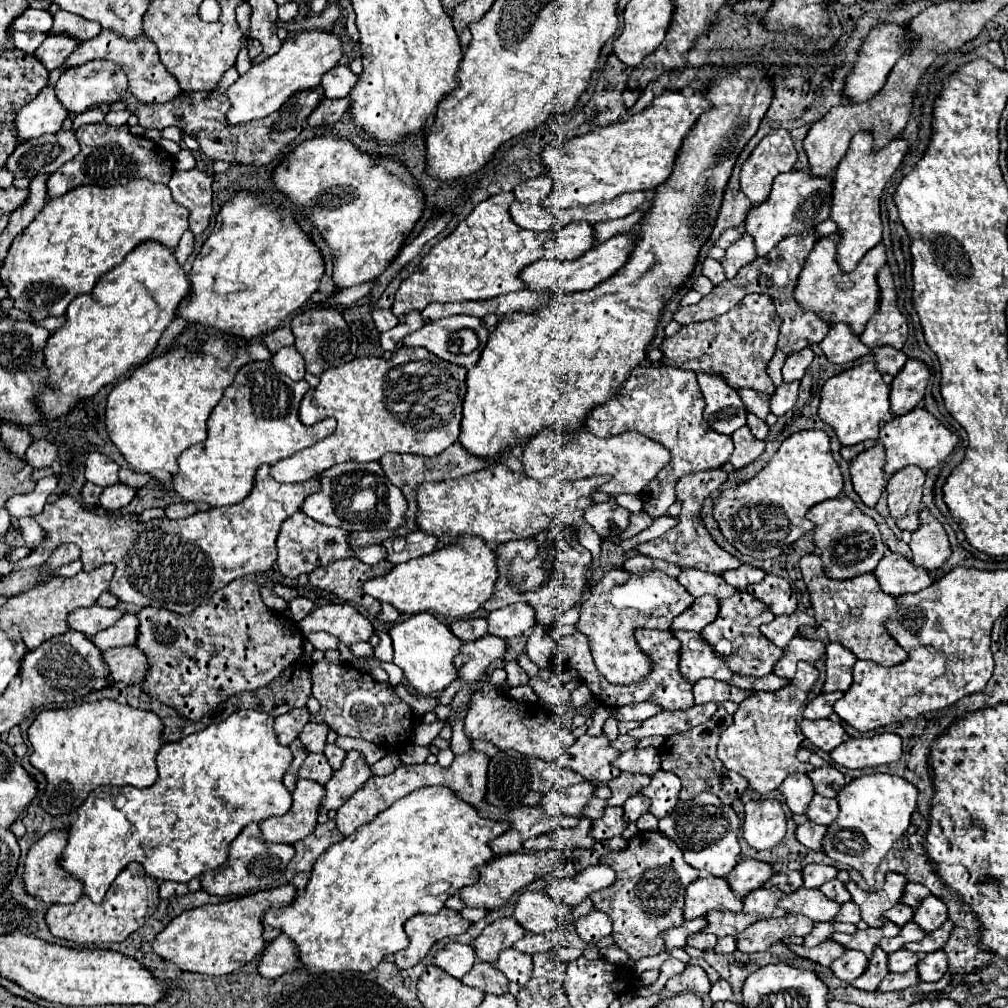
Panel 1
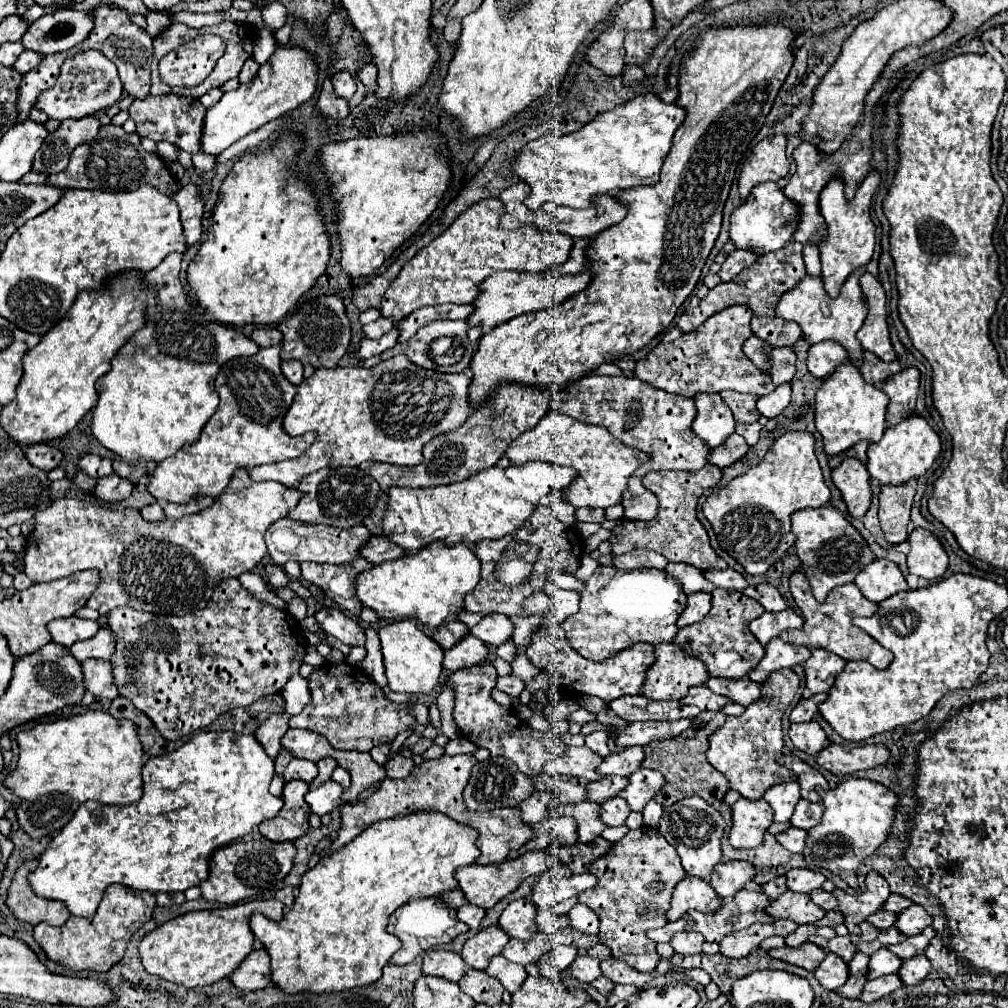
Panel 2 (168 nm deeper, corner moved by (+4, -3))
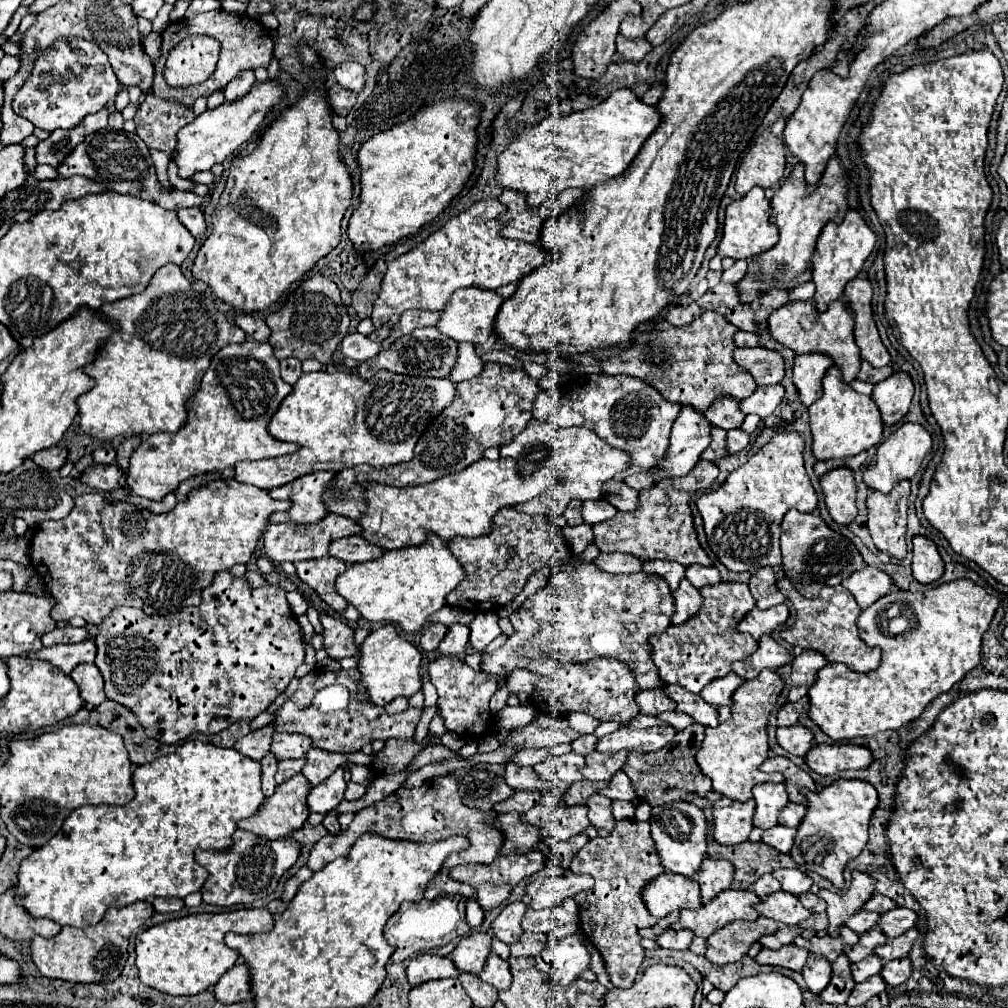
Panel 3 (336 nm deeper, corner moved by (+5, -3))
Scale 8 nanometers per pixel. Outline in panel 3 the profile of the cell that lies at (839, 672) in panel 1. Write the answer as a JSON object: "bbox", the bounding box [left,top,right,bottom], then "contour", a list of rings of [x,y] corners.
{"bbox":[792,650,828,674],"contour":[[[802,650],[794,656],[792,664],[798,664],[798,670],[814,670],[814,674],[826,666],[828,662],[824,660],[824,656],[820,652],[814,652],[814,650]]]}

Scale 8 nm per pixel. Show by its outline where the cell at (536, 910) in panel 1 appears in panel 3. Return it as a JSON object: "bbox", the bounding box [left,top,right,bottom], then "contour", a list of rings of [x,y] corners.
{"bbox":[492,902,526,944],"contour":[[[512,902],[508,904],[492,922],[492,932],[498,940],[506,942],[506,944],[514,944],[518,942],[518,938],[522,936],[522,926],[520,920],[526,912],[526,904],[524,902]]]}

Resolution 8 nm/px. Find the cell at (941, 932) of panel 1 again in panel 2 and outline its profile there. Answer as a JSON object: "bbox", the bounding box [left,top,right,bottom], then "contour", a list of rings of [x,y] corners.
{"bbox":[889,926,935,960],"contour":[[[929,926],[929,928],[925,928],[921,934],[909,936],[909,938],[903,940],[903,944],[895,944],[895,946],[891,946],[889,950],[891,950],[893,954],[897,954],[901,960],[909,960],[909,958],[913,958],[913,956],[917,956],[917,954],[923,954],[923,948],[927,948],[927,944],[929,944],[933,938],[935,938],[935,928]]]}

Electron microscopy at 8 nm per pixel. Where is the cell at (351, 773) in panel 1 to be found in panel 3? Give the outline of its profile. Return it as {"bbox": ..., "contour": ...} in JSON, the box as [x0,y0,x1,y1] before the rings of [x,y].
{"bbox":[308,768,346,812],"contour":[[[338,768],[330,778],[326,778],[322,784],[314,786],[312,792],[308,794],[308,808],[310,812],[330,812],[338,806],[338,802],[344,798],[346,790],[346,780],[344,780],[344,770]]]}

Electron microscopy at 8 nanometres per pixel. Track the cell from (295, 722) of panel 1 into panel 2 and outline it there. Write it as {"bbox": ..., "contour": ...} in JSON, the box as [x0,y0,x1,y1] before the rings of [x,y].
{"bbox":[255,712,291,758],"contour":[[[285,712],[283,714],[275,714],[267,722],[263,722],[255,732],[257,740],[263,744],[265,752],[271,758],[275,758],[277,752],[281,750],[281,738],[289,730],[289,720],[291,720],[291,714],[285,714]]]}

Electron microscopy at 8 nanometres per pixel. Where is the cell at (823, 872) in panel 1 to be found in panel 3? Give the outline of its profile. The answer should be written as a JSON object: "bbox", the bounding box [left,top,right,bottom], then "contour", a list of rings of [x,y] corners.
{"bbox":[774,868,812,896],"contour":[[[778,868],[774,872],[774,878],[782,884],[784,892],[790,892],[794,896],[810,890],[810,886],[812,886],[812,880],[804,872],[800,872],[796,868]]]}

